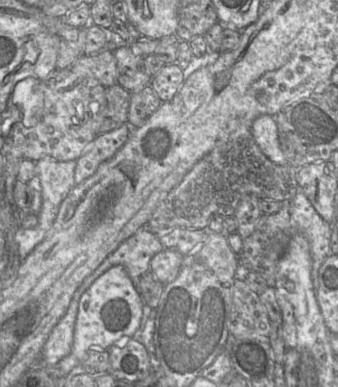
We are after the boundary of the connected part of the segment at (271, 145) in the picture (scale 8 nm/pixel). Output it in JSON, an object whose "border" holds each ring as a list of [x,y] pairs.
{"border":[[[261,115],[257,117],[250,132],[260,147],[262,153],[272,162],[278,165],[288,165],[278,137],[278,128],[274,116]]]}

